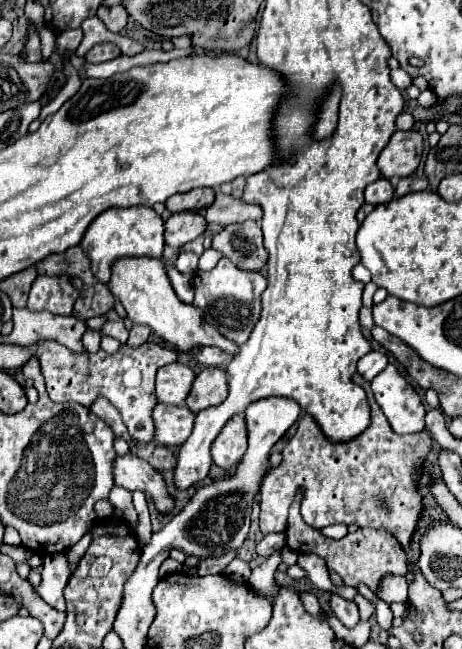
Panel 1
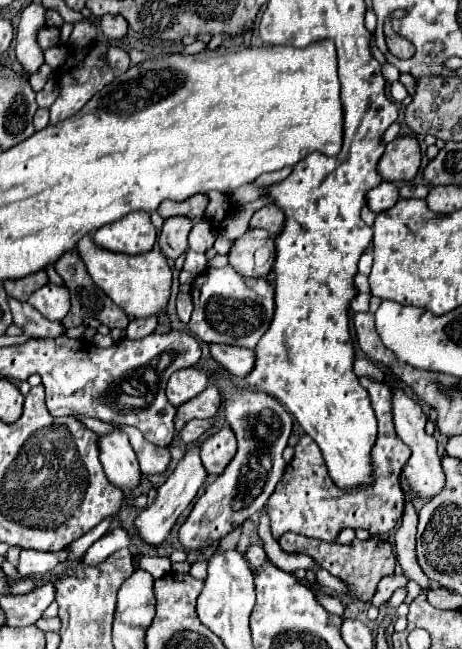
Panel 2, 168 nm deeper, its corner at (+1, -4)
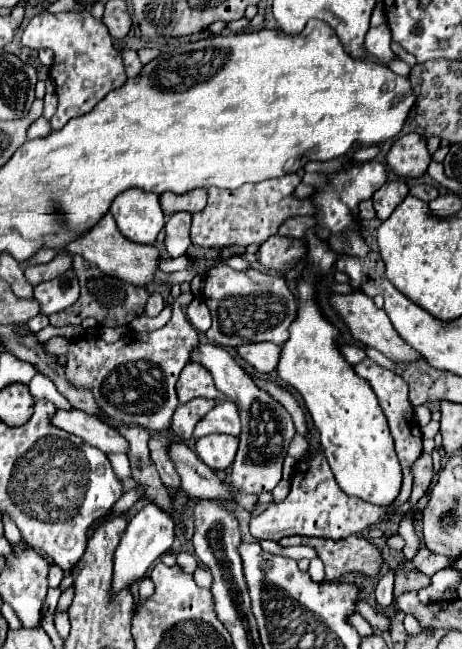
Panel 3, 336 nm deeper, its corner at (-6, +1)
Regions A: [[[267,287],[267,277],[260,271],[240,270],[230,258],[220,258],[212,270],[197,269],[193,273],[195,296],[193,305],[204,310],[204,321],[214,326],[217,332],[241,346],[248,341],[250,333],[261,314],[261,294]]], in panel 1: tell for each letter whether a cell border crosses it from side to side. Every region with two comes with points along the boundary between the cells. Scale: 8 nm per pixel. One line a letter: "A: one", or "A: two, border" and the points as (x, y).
A: one

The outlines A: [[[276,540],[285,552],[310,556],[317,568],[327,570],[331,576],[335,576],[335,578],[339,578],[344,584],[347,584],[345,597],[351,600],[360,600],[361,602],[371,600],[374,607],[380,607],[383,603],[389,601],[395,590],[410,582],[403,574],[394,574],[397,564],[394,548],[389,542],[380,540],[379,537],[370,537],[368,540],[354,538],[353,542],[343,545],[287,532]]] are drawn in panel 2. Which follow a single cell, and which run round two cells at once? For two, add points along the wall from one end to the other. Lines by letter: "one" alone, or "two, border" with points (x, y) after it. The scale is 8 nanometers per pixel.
A: two, border (393, 574), (385, 575), (378, 582), (372, 600)

